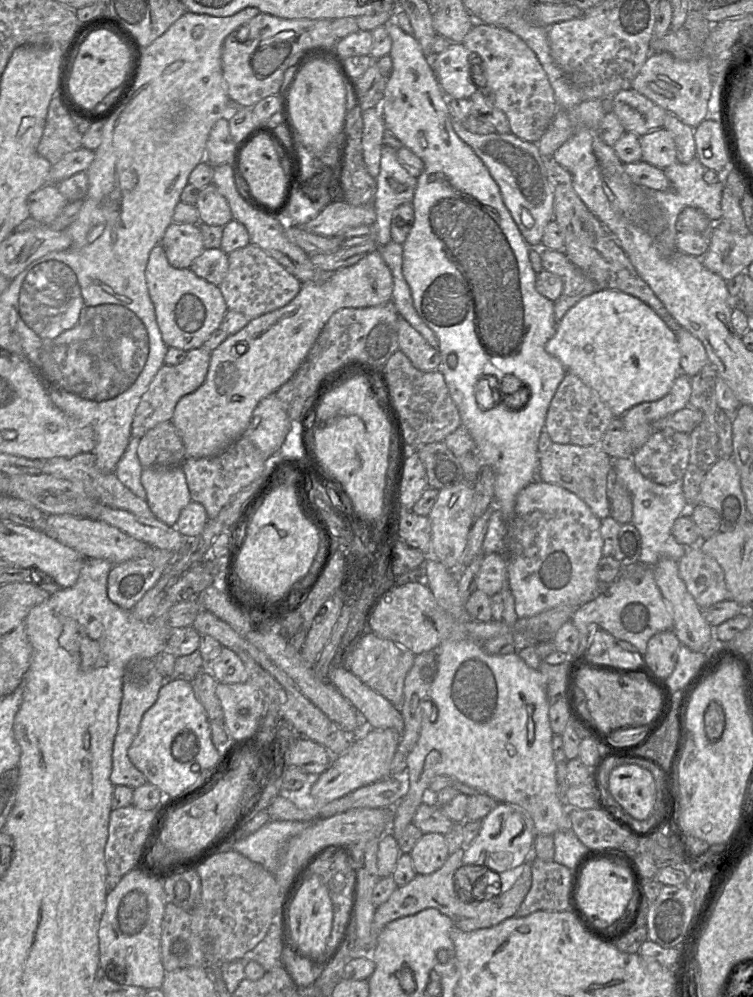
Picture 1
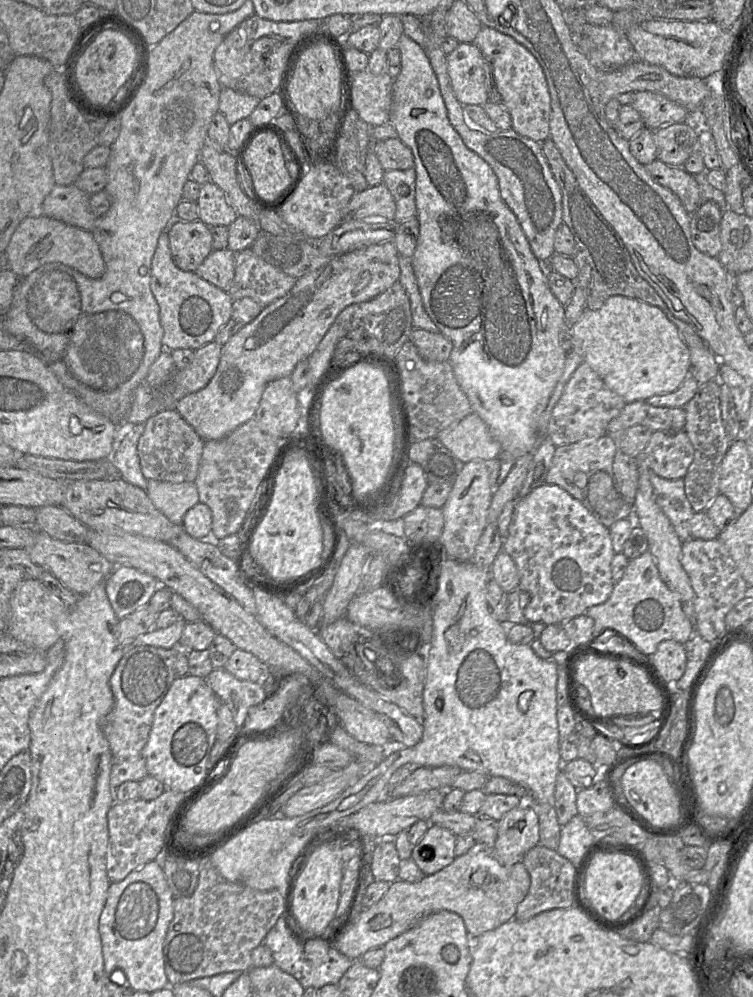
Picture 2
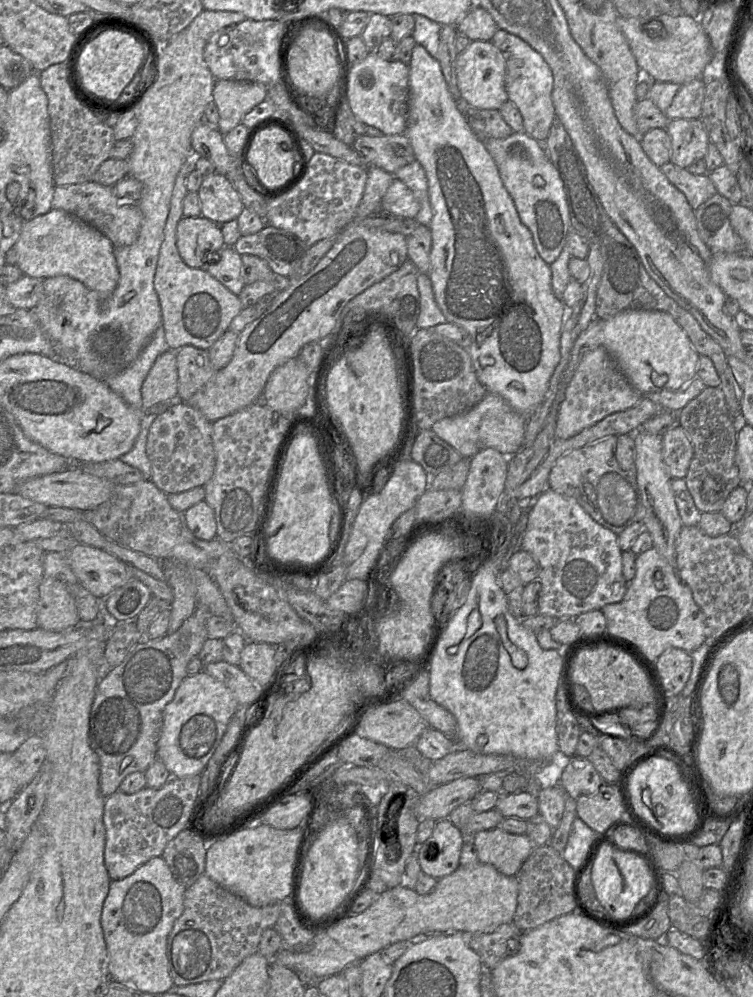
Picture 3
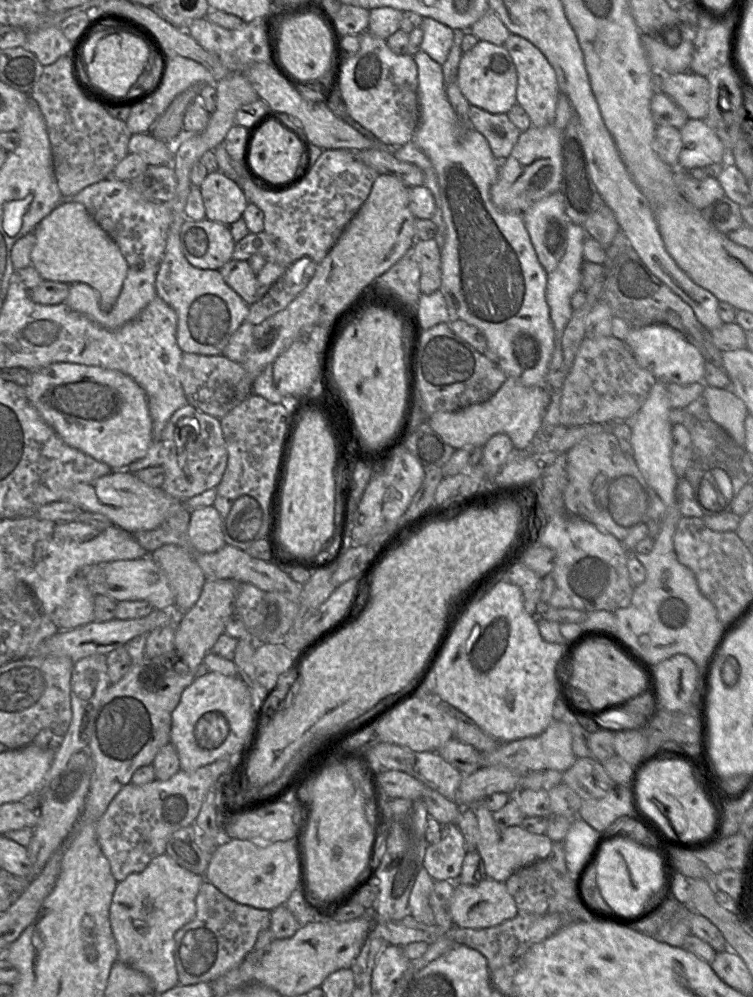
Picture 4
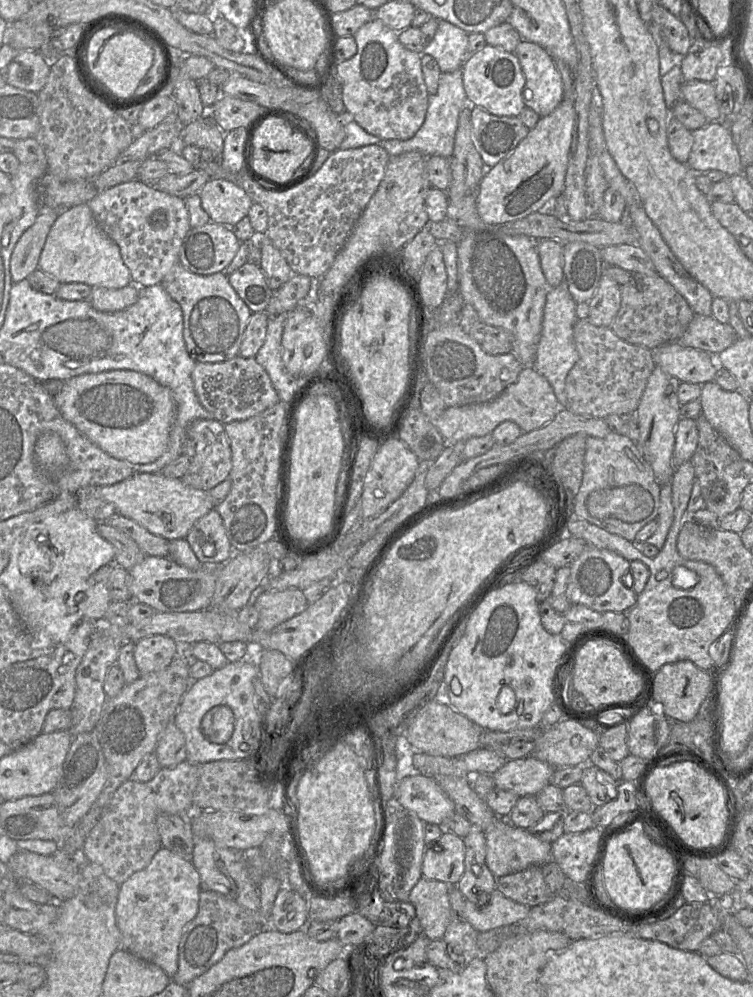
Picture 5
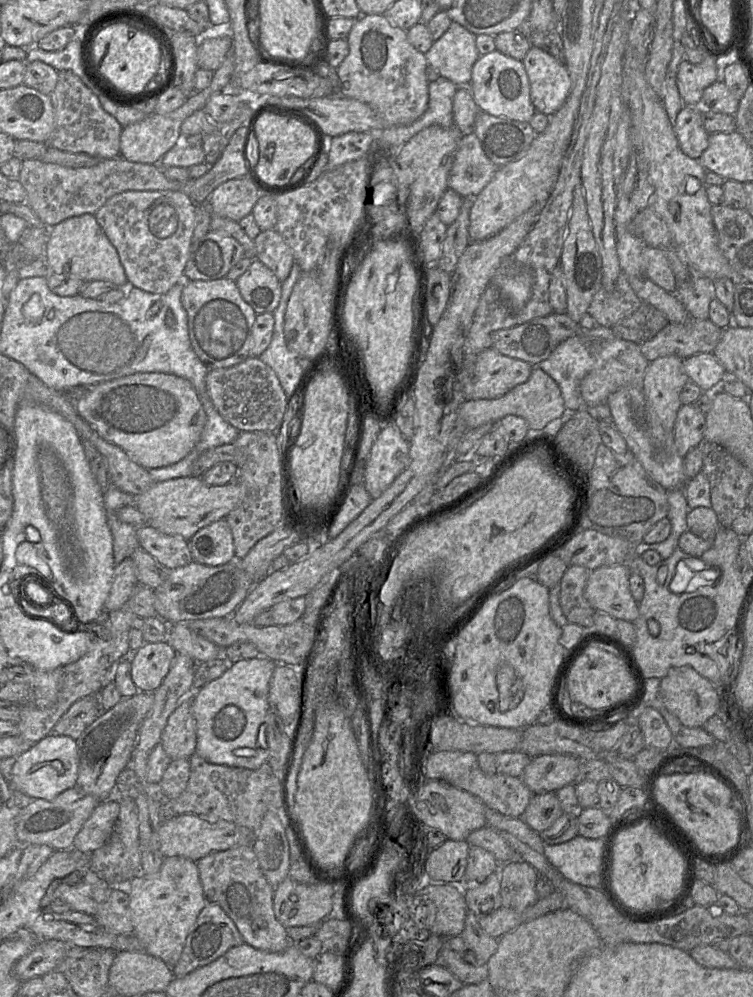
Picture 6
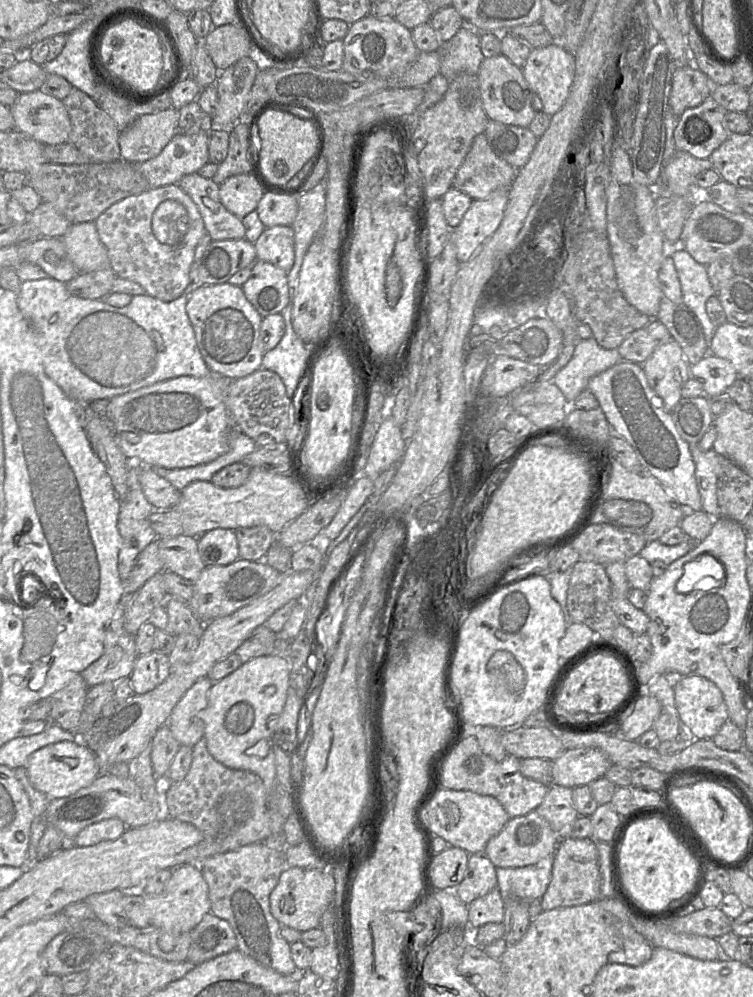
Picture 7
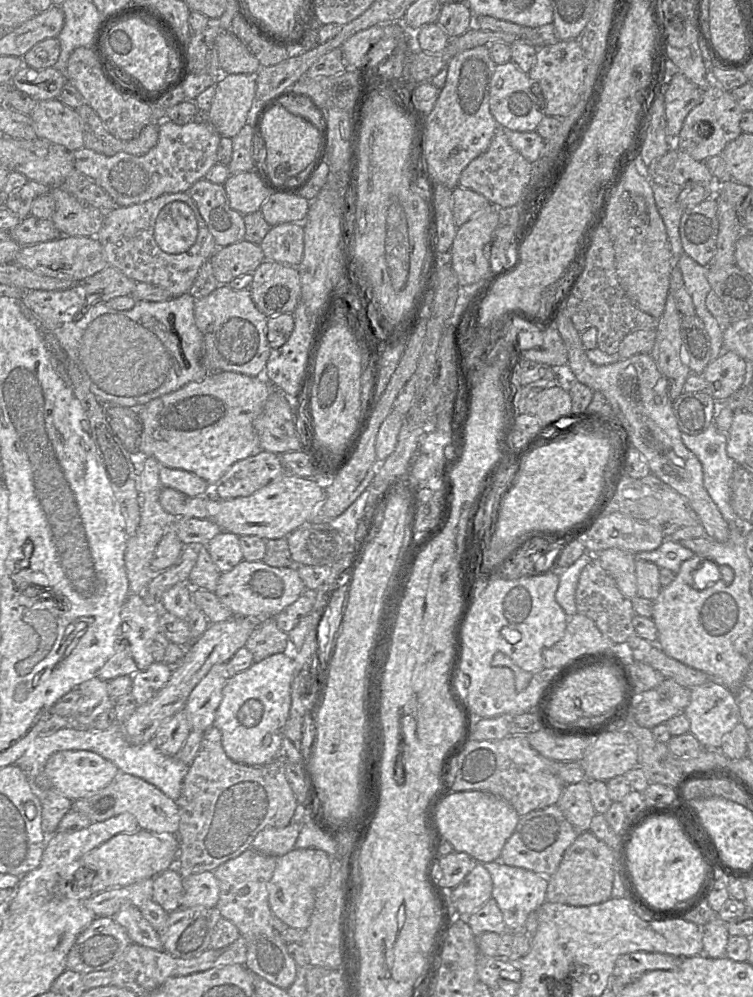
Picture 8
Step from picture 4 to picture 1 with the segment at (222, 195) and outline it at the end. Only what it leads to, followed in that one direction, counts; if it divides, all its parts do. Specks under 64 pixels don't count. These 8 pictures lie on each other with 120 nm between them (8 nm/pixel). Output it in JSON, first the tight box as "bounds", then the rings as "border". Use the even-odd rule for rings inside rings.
{"bounds":[195,183,232,227],"border":[[[212,183],[199,190],[195,206],[201,223],[224,227],[232,220],[232,213],[226,199]]]}

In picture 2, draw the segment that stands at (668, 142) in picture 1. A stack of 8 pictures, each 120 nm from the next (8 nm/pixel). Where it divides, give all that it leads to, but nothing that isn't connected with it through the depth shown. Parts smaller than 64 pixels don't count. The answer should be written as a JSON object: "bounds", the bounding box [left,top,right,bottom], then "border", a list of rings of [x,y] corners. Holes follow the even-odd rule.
{"bounds":[654,121,701,167],"border":[[[693,121],[674,123],[654,130],[658,158],[664,163],[683,167],[690,155],[701,150],[699,127]]]}

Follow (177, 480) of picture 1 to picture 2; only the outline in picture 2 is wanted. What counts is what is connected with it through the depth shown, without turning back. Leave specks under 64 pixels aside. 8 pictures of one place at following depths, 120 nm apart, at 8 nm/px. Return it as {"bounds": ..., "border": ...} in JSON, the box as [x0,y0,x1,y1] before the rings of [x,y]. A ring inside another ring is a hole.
{"bounds":[147,479,199,524],"border":[[[149,479],[147,494],[155,508],[174,524],[182,524],[187,511],[199,503],[194,482],[171,483]]]}

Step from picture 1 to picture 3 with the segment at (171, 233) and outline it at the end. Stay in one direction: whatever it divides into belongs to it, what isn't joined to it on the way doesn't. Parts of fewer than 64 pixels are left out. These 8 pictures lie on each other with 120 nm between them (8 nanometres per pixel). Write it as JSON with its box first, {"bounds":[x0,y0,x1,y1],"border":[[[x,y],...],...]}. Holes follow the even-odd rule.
{"bounds":[176,217,225,268],"border":[[[182,217],[176,228],[176,245],[191,268],[204,268],[225,247],[220,225],[203,217]]]}

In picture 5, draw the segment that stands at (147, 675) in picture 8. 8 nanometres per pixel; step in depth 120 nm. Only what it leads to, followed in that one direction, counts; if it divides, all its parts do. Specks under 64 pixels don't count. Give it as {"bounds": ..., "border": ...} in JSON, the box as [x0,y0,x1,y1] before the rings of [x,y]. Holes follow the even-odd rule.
{"bounds":[134,635,177,675],"border":[[[153,635],[135,643],[134,659],[140,675],[166,668],[177,653],[177,644],[170,637]]]}

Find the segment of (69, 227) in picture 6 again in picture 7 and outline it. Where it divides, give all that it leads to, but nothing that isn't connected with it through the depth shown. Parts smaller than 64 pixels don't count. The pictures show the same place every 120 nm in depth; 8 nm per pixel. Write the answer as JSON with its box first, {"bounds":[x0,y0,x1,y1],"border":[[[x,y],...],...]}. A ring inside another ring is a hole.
{"bounds":[61,221,111,273],"border":[[[94,221],[71,223],[61,239],[79,273],[111,268],[107,249],[99,238]]]}

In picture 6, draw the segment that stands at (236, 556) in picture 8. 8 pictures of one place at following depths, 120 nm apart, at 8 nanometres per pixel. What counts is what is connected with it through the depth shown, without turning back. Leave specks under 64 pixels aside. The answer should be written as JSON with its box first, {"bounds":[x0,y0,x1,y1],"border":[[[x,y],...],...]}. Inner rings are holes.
{"bounds":[188,519,235,566],"border":[[[225,519],[199,529],[188,546],[193,561],[199,564],[220,566],[235,561],[233,535]]]}

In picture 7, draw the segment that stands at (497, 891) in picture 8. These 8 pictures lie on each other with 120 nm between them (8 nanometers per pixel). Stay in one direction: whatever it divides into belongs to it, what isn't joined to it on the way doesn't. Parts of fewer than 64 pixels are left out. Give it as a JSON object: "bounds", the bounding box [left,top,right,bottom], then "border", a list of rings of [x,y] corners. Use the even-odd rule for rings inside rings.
{"bounds":[496,855,554,909],"border":[[[554,855],[547,856],[533,865],[528,865],[518,868],[496,868],[496,877],[497,877],[497,888],[499,889],[501,896],[504,901],[505,909],[505,900],[520,899],[524,901],[533,901],[534,899],[541,899],[543,894],[546,892],[548,885],[551,881],[552,876],[552,867],[554,863]]]}

